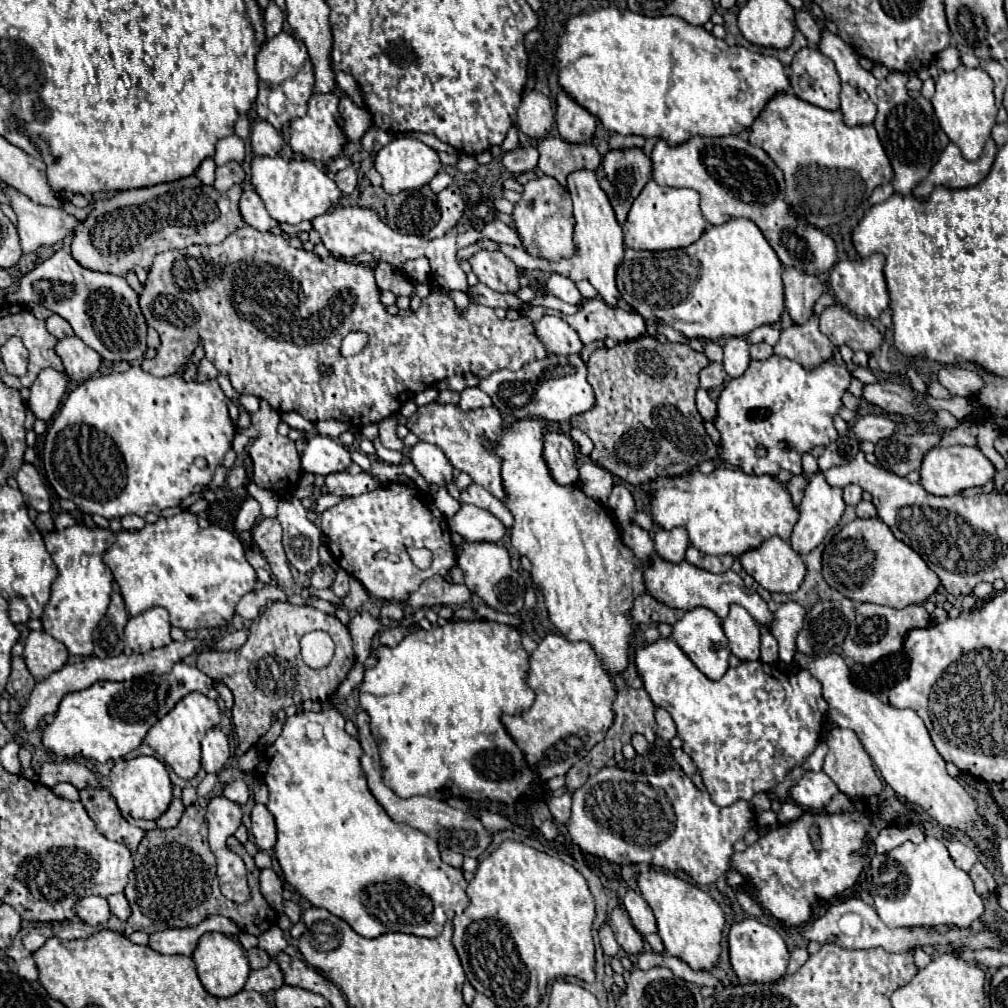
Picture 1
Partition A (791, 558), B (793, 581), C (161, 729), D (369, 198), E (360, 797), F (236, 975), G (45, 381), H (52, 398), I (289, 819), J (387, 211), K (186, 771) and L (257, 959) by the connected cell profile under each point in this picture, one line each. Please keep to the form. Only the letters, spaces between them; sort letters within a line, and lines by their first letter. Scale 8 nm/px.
A B
C K
D J
E I
F
G H
L

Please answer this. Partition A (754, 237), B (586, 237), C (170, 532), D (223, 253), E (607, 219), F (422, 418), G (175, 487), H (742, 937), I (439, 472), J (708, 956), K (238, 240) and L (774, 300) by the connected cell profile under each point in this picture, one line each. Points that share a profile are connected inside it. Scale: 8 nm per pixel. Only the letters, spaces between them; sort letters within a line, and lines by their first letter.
A L
B E
C
D K
F
G
H
I
J

